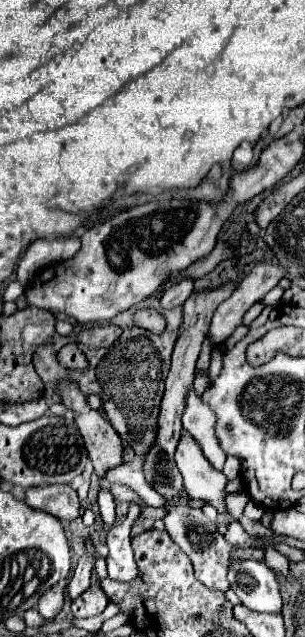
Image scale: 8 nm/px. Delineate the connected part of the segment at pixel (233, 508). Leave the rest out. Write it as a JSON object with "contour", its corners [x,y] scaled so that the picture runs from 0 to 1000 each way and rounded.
{"contour":[[[741,777],[741,799],[754,808],[767,808],[774,818],[787,818],[807,796],[807,786],[787,786],[787,783],[793,783],[787,777]]]}

